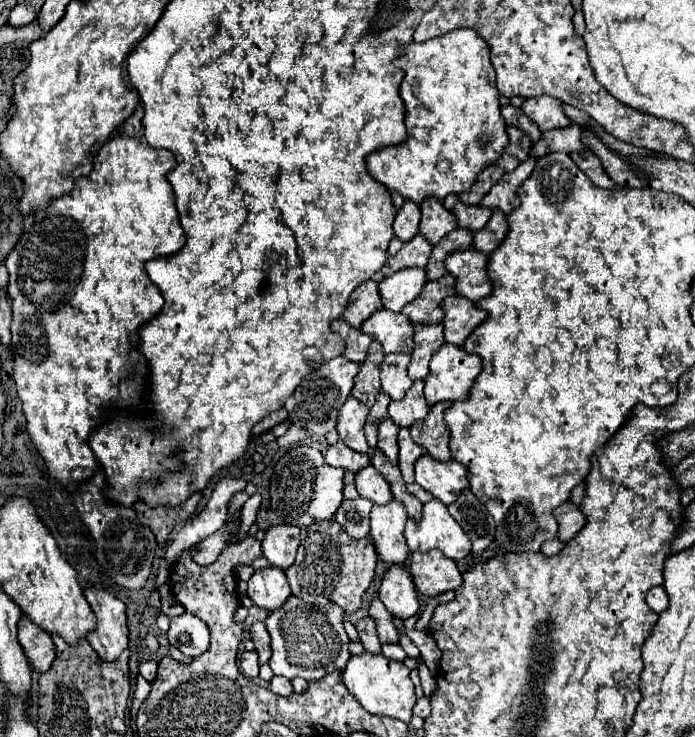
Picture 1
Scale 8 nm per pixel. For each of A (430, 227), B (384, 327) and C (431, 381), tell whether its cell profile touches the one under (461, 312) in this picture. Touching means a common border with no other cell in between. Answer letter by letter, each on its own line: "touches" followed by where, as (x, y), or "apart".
A: apart
B: apart
C: touches (455, 344)

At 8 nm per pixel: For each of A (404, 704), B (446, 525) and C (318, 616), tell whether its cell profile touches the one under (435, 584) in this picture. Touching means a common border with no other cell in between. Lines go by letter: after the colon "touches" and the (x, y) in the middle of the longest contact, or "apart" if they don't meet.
A: apart
B: touches (436, 549)
C: apart

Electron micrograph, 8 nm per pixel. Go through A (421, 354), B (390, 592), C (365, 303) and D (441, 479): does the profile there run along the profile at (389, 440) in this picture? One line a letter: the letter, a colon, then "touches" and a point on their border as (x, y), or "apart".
A: apart
B: apart
C: apart
D: apart

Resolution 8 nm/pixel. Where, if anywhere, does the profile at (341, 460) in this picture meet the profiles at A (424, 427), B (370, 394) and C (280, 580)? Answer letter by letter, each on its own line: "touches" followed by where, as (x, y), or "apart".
A: apart
B: apart
C: apart

